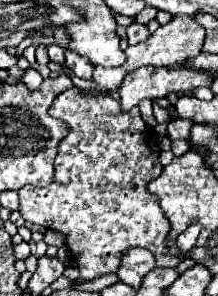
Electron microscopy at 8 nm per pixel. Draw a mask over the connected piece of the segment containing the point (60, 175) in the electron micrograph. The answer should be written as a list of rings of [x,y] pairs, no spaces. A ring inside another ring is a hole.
[[[77,88],[59,94],[49,114],[65,122],[69,132],[59,142],[55,178],[45,188],[23,186],[19,190],[19,212],[27,222],[65,234],[65,244],[81,272],[81,280],[117,272],[121,252],[135,246],[155,254],[157,266],[175,268],[185,259],[169,254],[165,246],[169,220],[145,188],[163,168],[157,160],[157,144],[147,138],[155,132],[143,124],[139,108],[131,112],[119,112],[117,108],[119,102],[111,96],[93,98]]]

